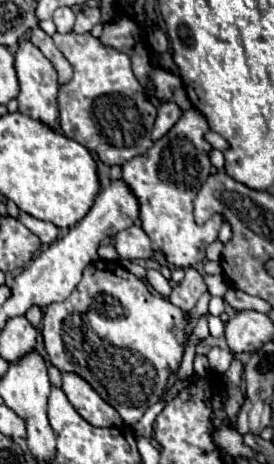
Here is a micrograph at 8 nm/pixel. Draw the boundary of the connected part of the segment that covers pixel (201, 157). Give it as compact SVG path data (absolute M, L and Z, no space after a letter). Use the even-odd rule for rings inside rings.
M185 110L179 122L157 140L147 154L131 158L123 164L123 182L133 190L141 208L141 228L151 238L155 252L165 256L165 262L177 268L191 268L199 262L199 242L201 242L201 260L205 258L207 246L217 238L223 216L213 214L203 226L197 226L193 220L193 200L199 192L199 186L211 176L209 152L213 146L205 140L209 124L205 116L197 110ZM207 154L207 170L205 170Z

